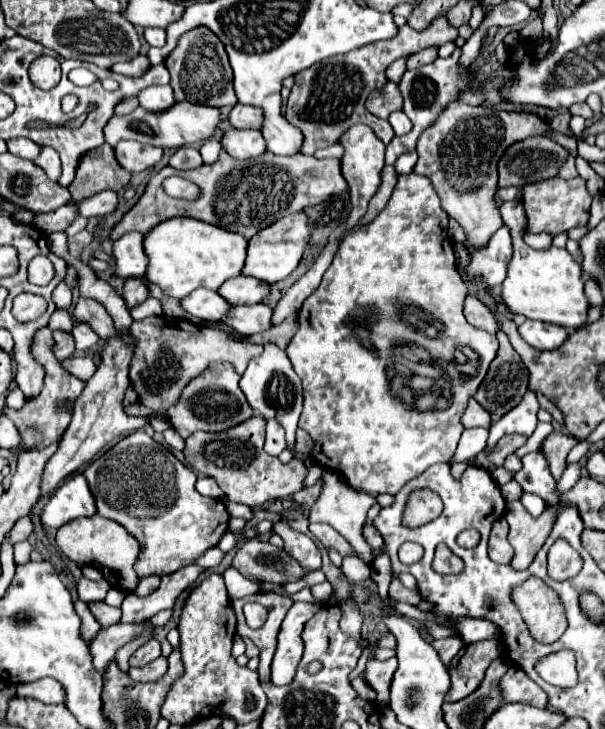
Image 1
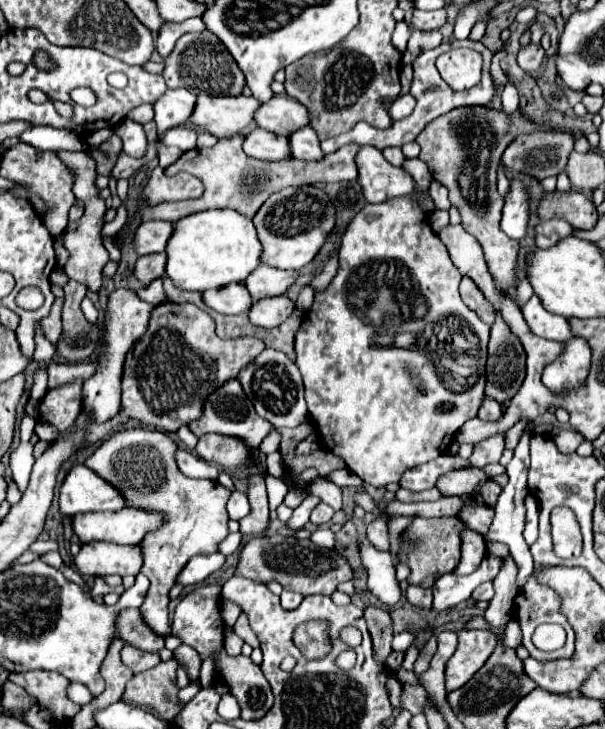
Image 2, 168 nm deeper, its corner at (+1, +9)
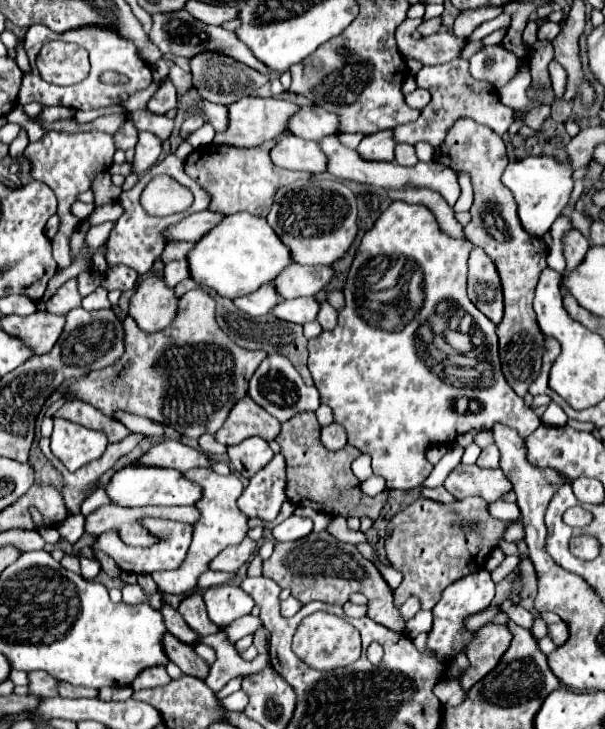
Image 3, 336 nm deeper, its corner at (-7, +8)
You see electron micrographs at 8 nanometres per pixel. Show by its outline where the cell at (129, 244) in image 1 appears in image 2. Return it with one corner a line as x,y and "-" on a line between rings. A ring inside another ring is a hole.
149,220
137,226
131,240
137,256
163,252
171,230
173,230
173,222
159,222
159,220

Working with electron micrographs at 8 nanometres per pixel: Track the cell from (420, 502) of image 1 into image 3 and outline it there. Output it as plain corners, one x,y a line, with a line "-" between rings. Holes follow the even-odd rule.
459,463
449,477
445,479
447,491
455,499
465,499
471,495
483,497
487,503
493,503
501,499
507,491
511,491
509,479
501,469
481,469
477,465
465,465

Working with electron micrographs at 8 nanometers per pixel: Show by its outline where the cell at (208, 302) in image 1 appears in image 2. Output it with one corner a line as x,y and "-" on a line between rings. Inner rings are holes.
229,284
219,290
203,292
203,302
219,314
241,314
251,306
251,296
243,284

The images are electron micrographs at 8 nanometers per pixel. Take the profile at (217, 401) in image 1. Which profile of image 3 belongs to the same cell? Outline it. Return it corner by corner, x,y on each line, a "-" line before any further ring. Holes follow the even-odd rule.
251,397
241,399
229,413
225,425
215,433
215,439
223,445
237,445
245,437
263,437
271,441
279,433
279,421
261,409

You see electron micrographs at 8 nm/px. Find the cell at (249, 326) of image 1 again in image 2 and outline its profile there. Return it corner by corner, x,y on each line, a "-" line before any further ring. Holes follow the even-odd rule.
275,296
275,298
261,298
257,302
253,302
253,306
249,308
249,320
255,326
261,328
275,328
281,322
287,320
289,312
293,312
295,304
287,298
287,296

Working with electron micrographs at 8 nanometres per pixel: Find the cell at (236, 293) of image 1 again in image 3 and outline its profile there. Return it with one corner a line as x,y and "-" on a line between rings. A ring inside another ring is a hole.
293,263
281,273
281,277
277,277
275,287
283,299
315,297
331,283
333,275
335,275
333,267
323,267
323,265
303,267

